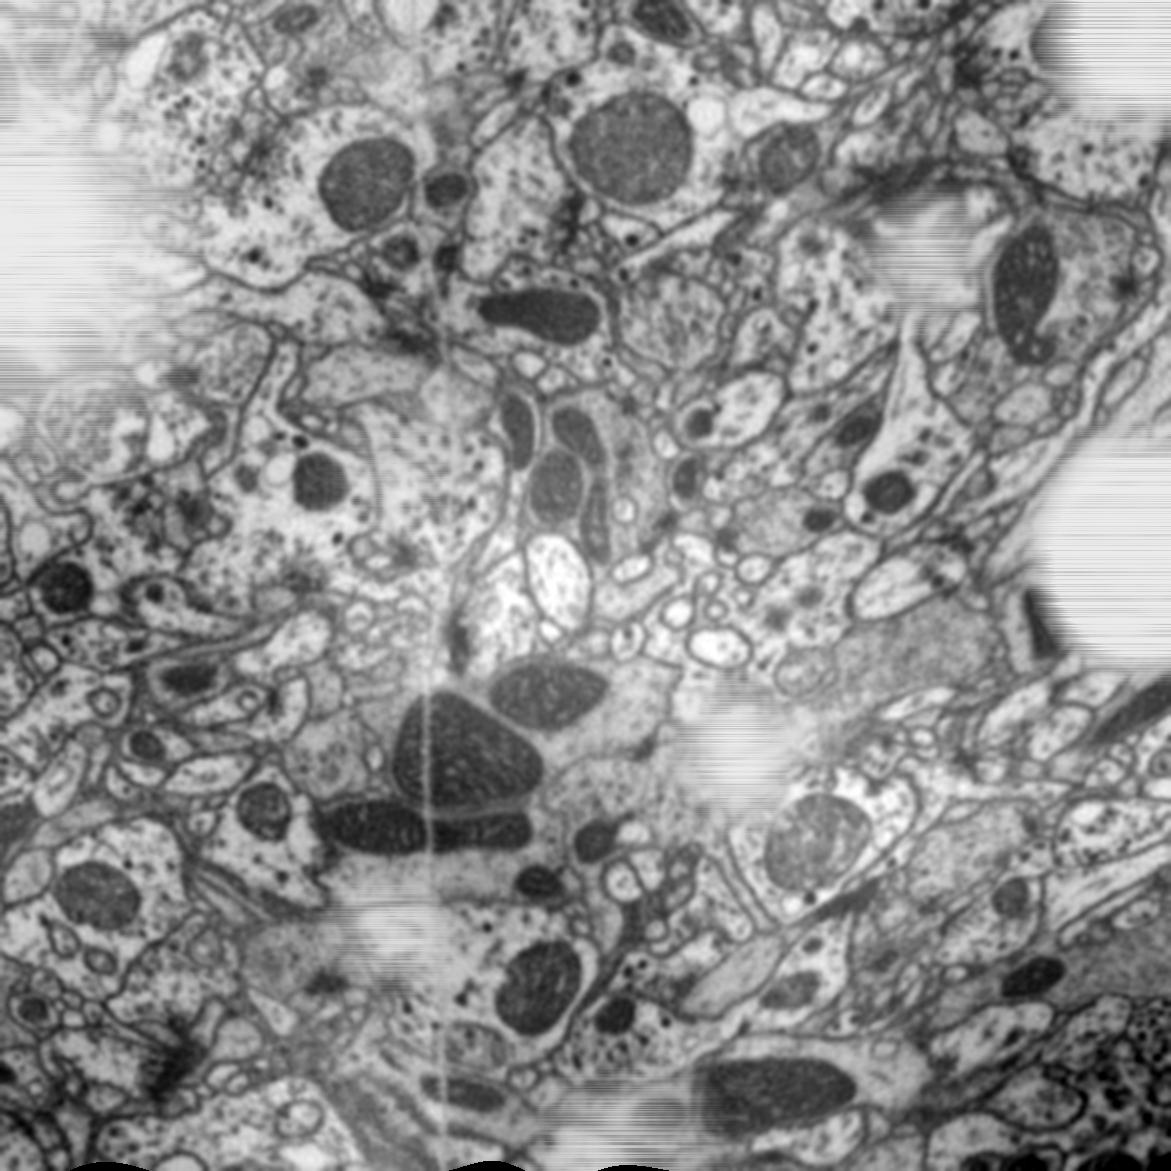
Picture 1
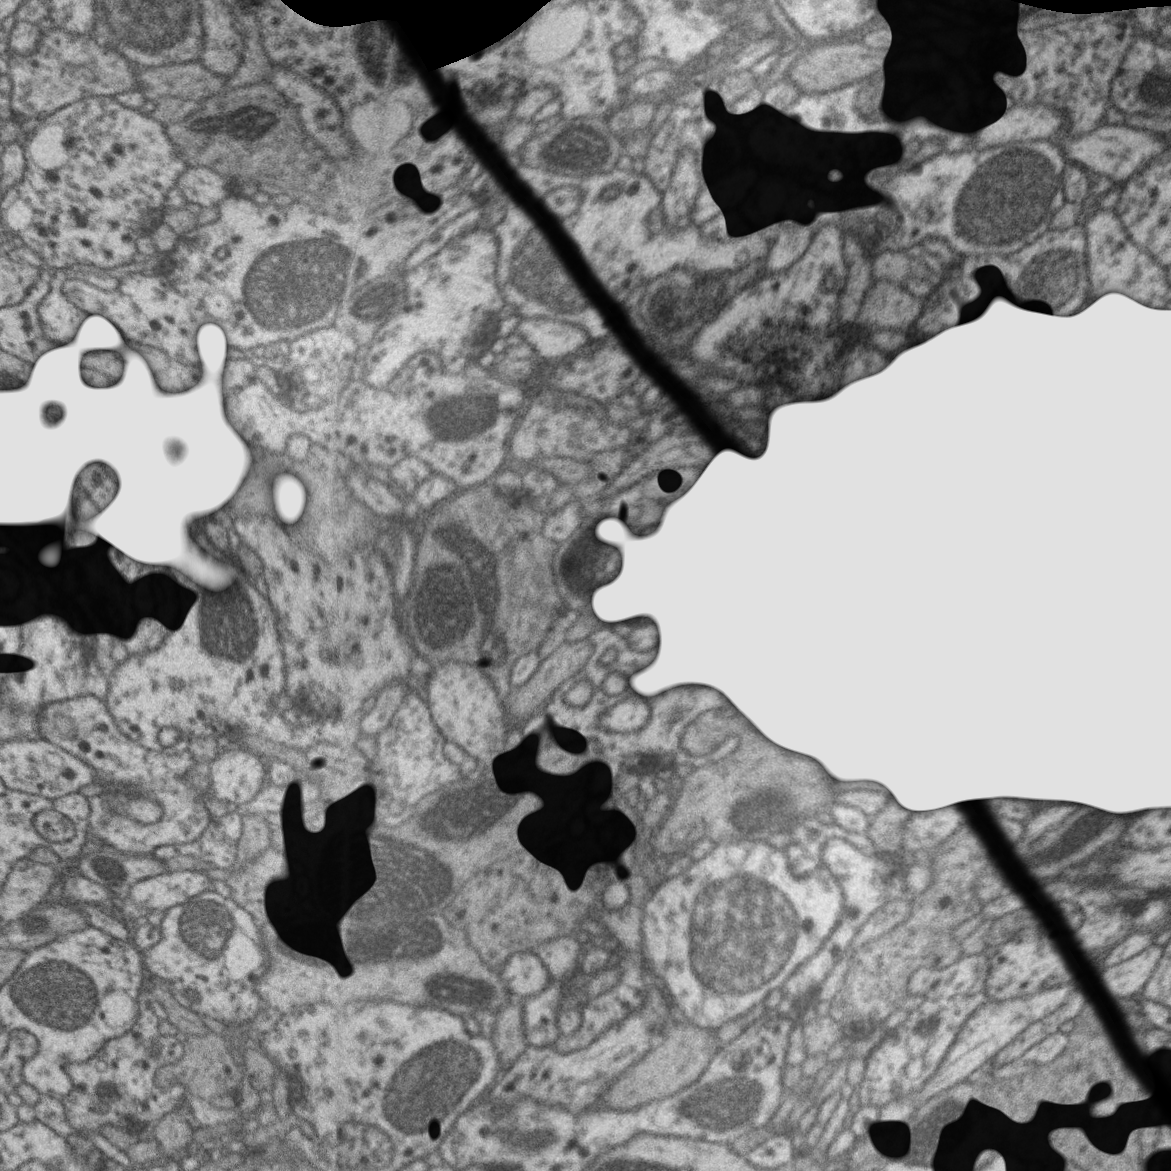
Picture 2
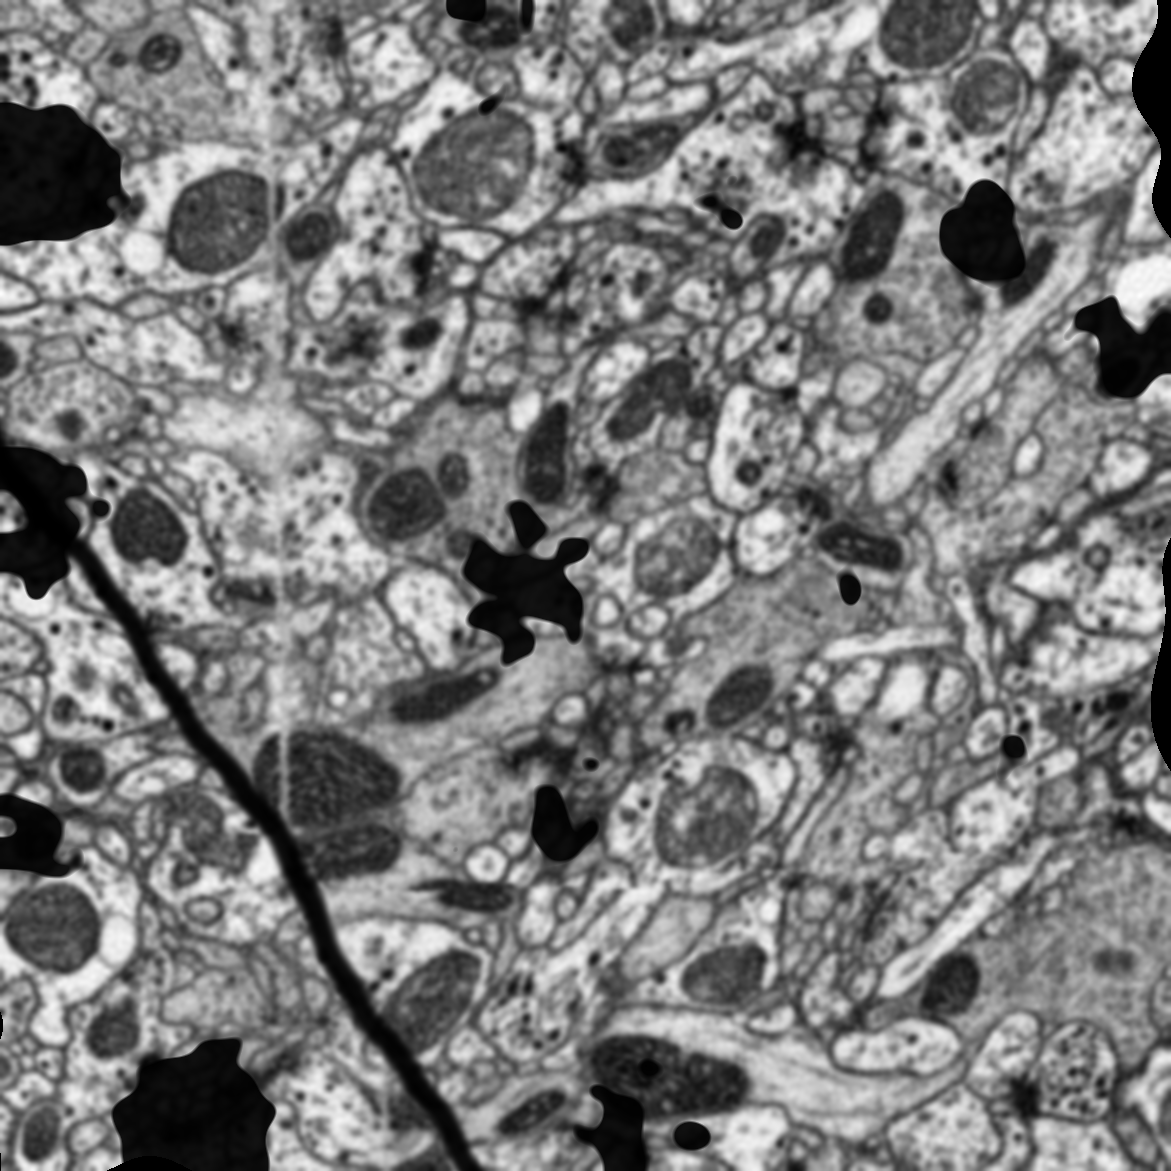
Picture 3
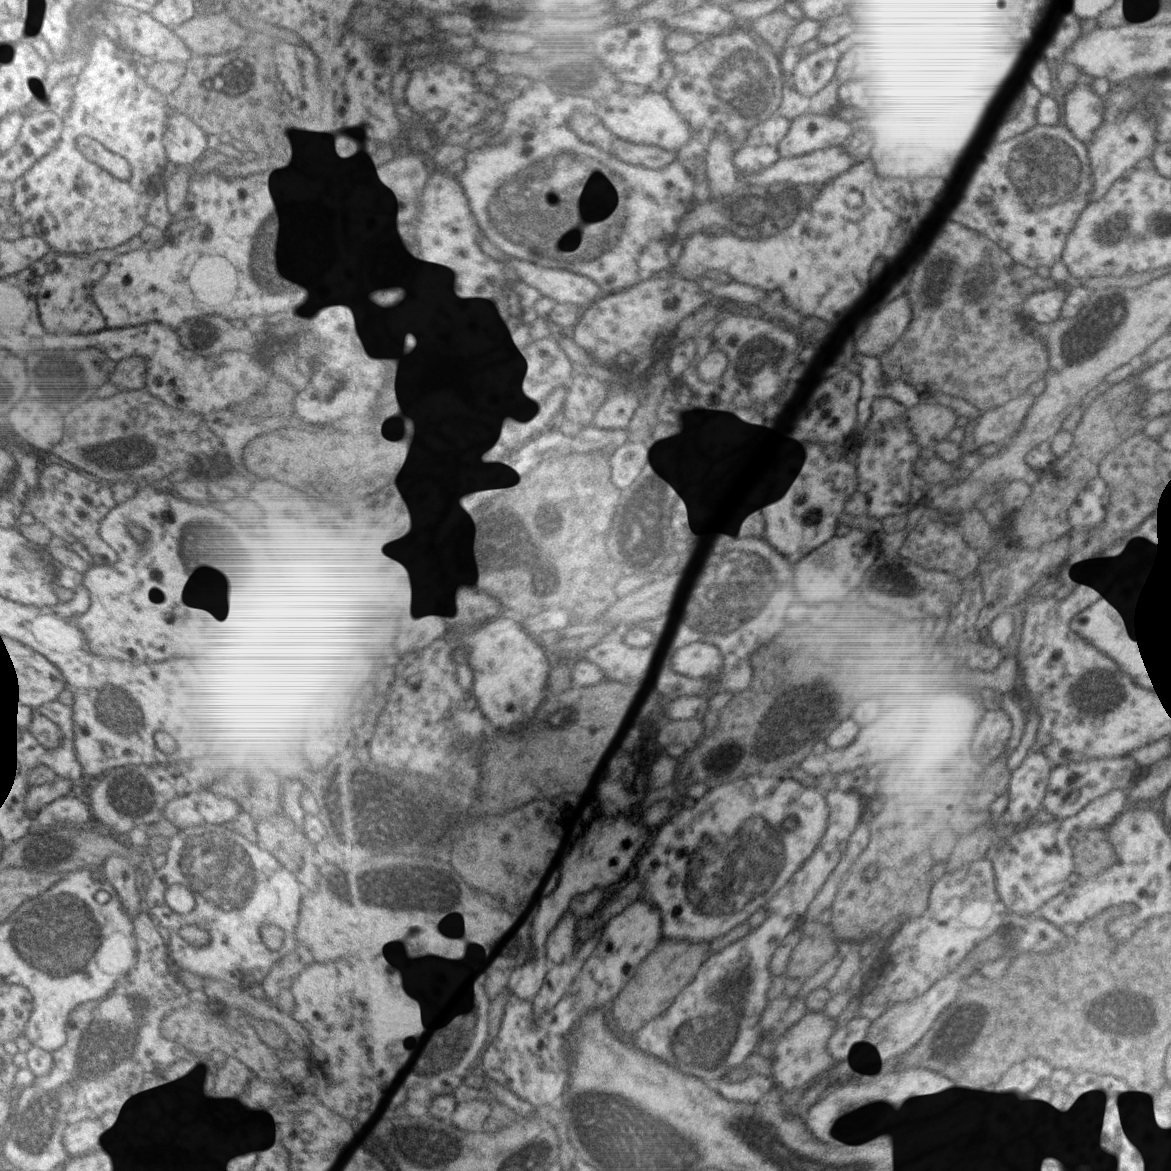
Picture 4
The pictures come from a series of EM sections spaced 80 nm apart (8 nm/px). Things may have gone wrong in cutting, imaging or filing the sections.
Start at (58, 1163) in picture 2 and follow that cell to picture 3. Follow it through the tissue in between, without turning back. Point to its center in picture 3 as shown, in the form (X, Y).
(30, 1086)

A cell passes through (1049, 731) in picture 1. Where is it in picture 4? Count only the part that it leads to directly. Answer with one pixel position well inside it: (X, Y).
(990, 742)

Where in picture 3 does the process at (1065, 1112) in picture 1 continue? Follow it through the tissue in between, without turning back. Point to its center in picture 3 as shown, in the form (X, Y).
(955, 1135)

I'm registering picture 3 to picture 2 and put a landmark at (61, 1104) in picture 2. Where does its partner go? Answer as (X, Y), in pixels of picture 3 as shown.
(62, 1050)

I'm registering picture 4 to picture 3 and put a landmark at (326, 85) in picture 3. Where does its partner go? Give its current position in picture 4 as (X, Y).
(388, 113)

